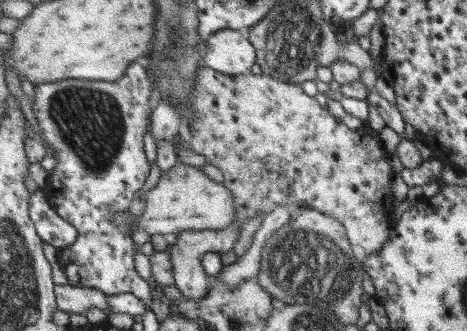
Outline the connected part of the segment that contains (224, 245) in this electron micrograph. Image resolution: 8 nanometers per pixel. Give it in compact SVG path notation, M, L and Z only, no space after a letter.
M206 66L203 67L203 69L199 69L198 80L195 81L195 91L193 91L193 117L189 118L191 118L191 125L188 126L190 135L187 136L188 143L185 145L200 155L202 154L208 160L208 164L222 171L224 176L223 184L225 184L227 188L233 192L233 196L235 196L237 223L233 223L233 225L227 227L227 229L187 231L180 232L178 235L171 237L171 249L169 253L171 253L171 262L173 262L175 283L187 300L201 301L207 296L210 284L208 279L209 274L207 274L205 267L203 267L203 254L221 254L233 250L235 244L237 244L237 240L239 240L239 234L241 234L241 230L243 230L243 225L245 225L245 222L247 222L251 216L259 214L261 210L263 210L265 214L269 214L269 212L273 212L273 210L283 202L293 202L293 205L296 207L308 206L309 208L321 211L321 213L331 215L331 217L335 217L335 219L339 219L345 227L347 239L349 239L349 243L352 243L355 255L357 255L362 262L365 261L367 257L371 257L373 251L383 249L385 243L391 239L391 227L394 225L394 222L390 221L388 215L391 214L391 205L393 205L393 201L395 201L393 189L391 189L391 181L395 179L397 171L390 166L389 157L391 153L389 153L383 145L381 134L369 129L351 129L348 125L343 124L337 116L331 113L327 106L321 107L321 105L317 103L317 99L309 97L309 95L303 91L301 83L284 82L265 73L258 75L250 71L243 75L229 75Z

